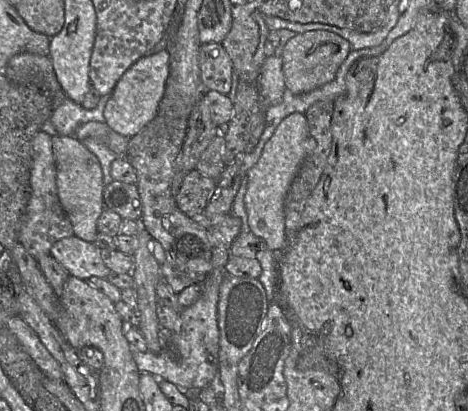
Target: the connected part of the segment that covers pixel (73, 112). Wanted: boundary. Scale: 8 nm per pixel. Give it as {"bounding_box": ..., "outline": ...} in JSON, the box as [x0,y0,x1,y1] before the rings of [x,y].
{"bounding_box":[50,93,111,136],"outline":[[[111,93],[100,97],[98,105],[87,110],[82,105],[69,98],[62,100],[55,108],[50,118],[56,129],[56,135],[75,136],[79,126],[90,121],[105,122],[104,109]]]}

